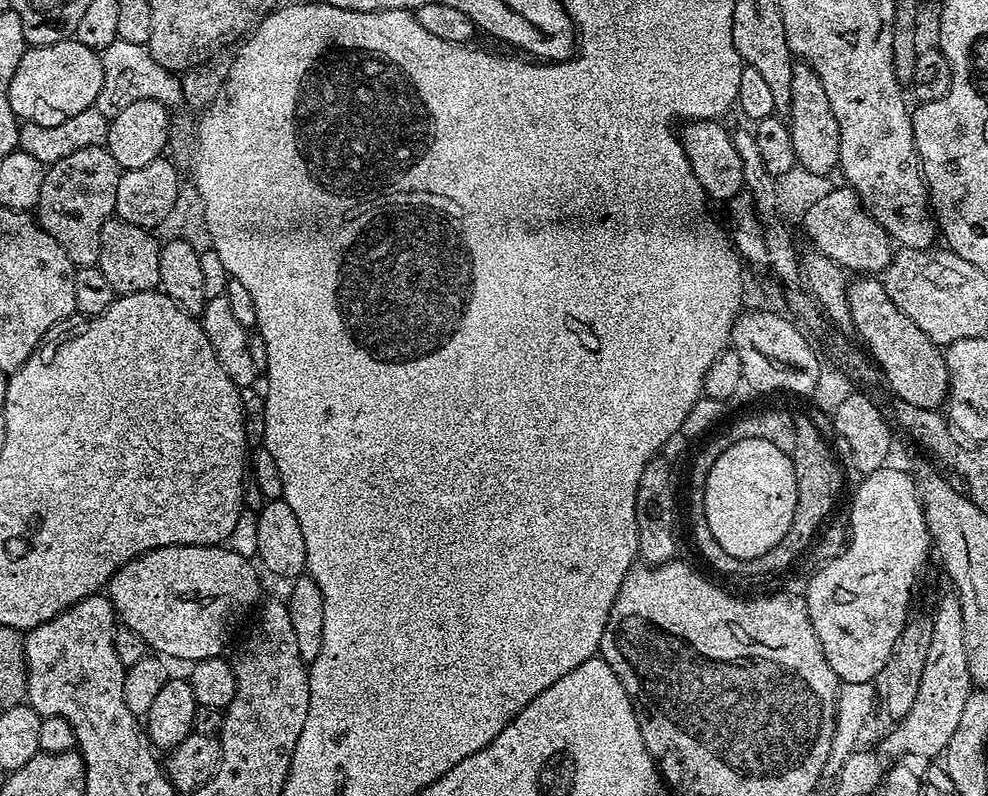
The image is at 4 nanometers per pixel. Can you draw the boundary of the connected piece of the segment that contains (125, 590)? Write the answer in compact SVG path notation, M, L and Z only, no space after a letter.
M162 546L150 550L146 554L142 554L138 558L134 558L130 563L122 565L119 570L112 576L106 585L106 595L111 600L114 610L116 611L119 623L130 626L130 630L134 630L134 634L138 634L148 644L149 649L153 653L159 654L161 657L169 658L173 656L176 660L188 660L187 662L195 662L198 660L209 660L215 656L221 655L225 650L224 643L228 640L228 624L232 624L247 608L255 609L257 607L256 599L260 596L260 576L256 573L257 565L251 559L241 556L233 552L228 546Z

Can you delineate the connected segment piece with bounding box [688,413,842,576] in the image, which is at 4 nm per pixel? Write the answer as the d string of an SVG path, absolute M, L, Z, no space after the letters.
M797 413L794 426L797 434L794 437L794 450L790 455L794 466L798 500L795 502L794 515L786 532L786 538L782 538L782 542L778 542L778 546L774 546L774 550L753 560L734 558L730 554L726 554L726 550L722 550L722 546L718 546L718 542L714 542L714 534L710 534L710 526L704 522L703 507L696 506L689 510L688 520L692 523L692 536L696 539L696 548L704 555L705 562L714 571L725 572L728 576L734 575L735 572L745 572L748 576L756 576L759 572L780 572L783 568L790 567L804 551L804 555L809 551L810 545L817 539L823 524L835 511L833 508L842 490L840 468L834 461L834 456L825 438L810 417Z

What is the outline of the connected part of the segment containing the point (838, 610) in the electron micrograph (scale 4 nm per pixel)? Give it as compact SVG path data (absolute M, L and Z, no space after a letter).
M885 466L876 472L867 473L853 494L853 503L848 513L850 539L844 552L838 558L821 564L816 573L808 580L808 589L802 592L802 599L808 605L810 622L830 670L844 684L875 681L876 675L886 666L898 634L902 634L910 619L908 607L912 604L912 591L916 588L916 579L924 568L928 556L930 560L930 541L926 518L922 514L920 499L916 496L913 477L907 472L899 472L893 466Z

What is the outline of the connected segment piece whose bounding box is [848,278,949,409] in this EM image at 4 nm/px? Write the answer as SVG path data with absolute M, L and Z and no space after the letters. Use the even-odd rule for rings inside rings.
M853 279L848 285L848 300L855 331L860 332L865 346L872 351L870 360L884 375L887 391L902 398L902 402L910 402L910 406L939 409L947 401L949 390L944 353L906 318L906 314L902 314L902 310L898 310L898 306L894 306L894 302L890 302L883 279Z

